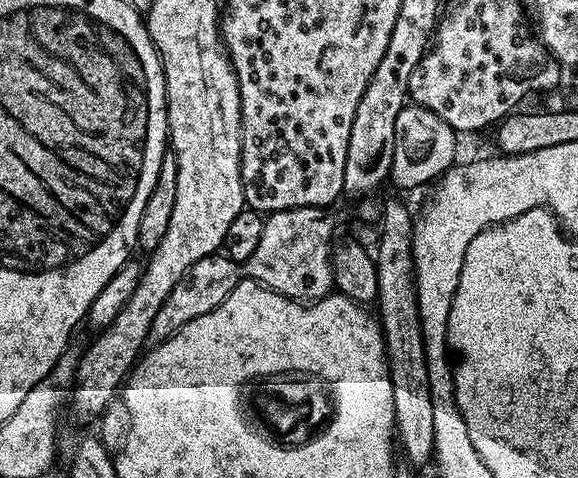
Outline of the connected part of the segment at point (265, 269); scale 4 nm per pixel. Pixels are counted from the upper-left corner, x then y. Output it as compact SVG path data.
M298 206L269 212L258 247L244 264L245 274L288 298L315 301L331 292L335 279L331 252L334 247L336 217L331 208Z

